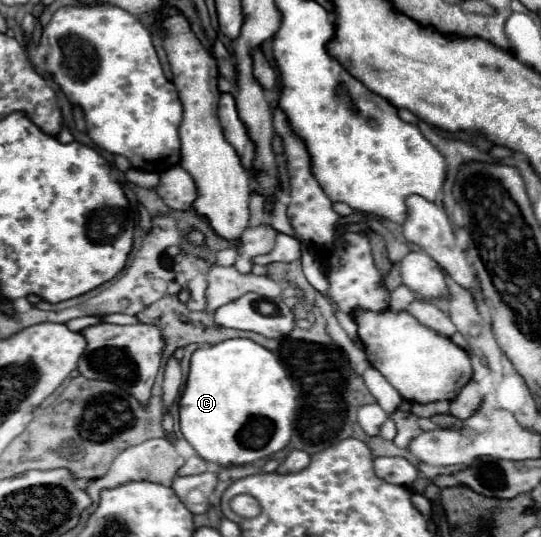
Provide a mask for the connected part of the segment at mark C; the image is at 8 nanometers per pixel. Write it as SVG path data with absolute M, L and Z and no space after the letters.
M227 339L191 355L189 377L179 399L179 429L209 463L239 467L287 447L297 391L277 357L251 339Z

